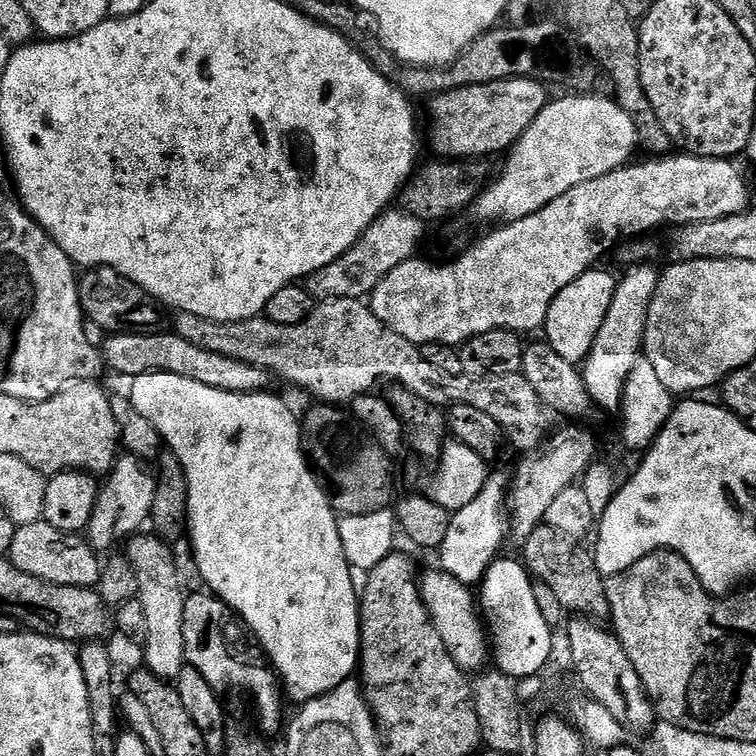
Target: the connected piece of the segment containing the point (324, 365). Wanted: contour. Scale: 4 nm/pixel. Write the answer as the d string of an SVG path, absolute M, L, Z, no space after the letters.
M325 300L317 303L310 318L294 326L282 326L266 318L218 322L189 312L176 312L174 318L174 331L186 342L258 366L326 404L347 405L356 396L375 393L379 384L399 386L437 406L465 404L490 414L502 426L509 445L538 444L549 431L548 423L554 420L542 398L534 394L534 386L526 382L523 371L497 376L442 374L422 358L417 345L387 328L364 300Z

